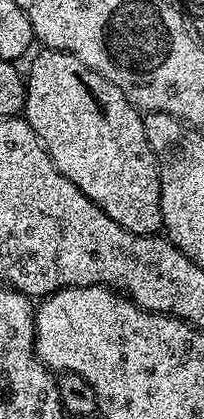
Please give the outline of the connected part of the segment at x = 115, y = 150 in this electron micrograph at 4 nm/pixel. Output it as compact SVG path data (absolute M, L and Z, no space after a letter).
M62 50L40 51L32 55L33 63L25 78L25 108L23 117L31 124L45 149L49 151L55 168L67 180L71 180L115 224L127 228L133 234L156 235L162 229L161 177L157 157L147 140L142 111L123 96L123 92L111 80L99 76L83 60Z

